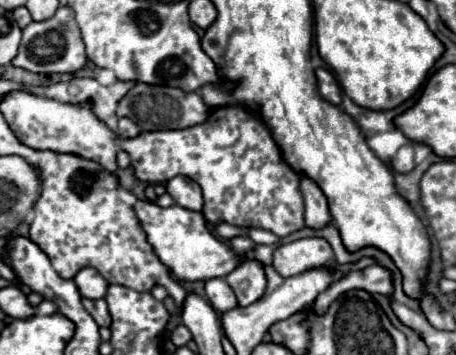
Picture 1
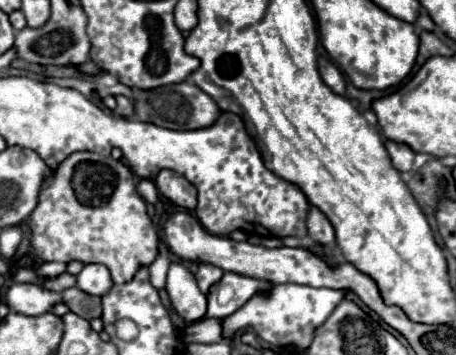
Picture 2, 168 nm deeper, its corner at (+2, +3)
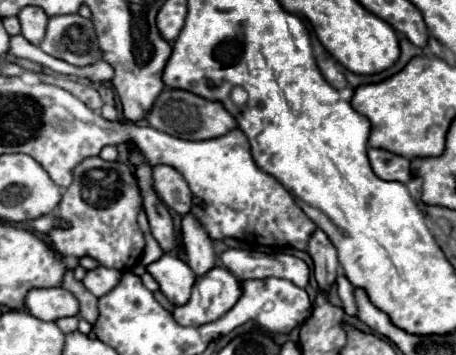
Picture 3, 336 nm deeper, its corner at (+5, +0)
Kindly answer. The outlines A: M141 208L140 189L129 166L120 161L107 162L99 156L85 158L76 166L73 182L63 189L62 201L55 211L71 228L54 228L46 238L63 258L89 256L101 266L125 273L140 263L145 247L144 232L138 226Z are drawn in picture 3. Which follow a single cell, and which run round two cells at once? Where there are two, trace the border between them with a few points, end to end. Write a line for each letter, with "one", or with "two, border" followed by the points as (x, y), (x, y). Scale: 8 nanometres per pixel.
A: one

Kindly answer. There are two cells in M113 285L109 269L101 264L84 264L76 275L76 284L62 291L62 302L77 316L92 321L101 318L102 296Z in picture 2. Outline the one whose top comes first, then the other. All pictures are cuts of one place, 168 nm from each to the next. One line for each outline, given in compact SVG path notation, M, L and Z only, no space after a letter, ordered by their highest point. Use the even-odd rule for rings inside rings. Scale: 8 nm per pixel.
M84 264L76 275L76 284L81 291L93 296L103 296L113 285L109 269L101 264Z
M71 287L62 291L62 302L65 302L68 309L76 313L77 316L92 321L92 319L101 318L102 314L102 296L88 295L78 287Z

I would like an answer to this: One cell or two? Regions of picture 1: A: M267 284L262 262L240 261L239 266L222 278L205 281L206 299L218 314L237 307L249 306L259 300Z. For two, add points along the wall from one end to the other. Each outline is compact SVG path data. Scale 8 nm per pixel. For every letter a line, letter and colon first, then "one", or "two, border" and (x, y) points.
A: two, border (224, 277), (223, 279), (234, 293), (235, 302), (238, 306)

